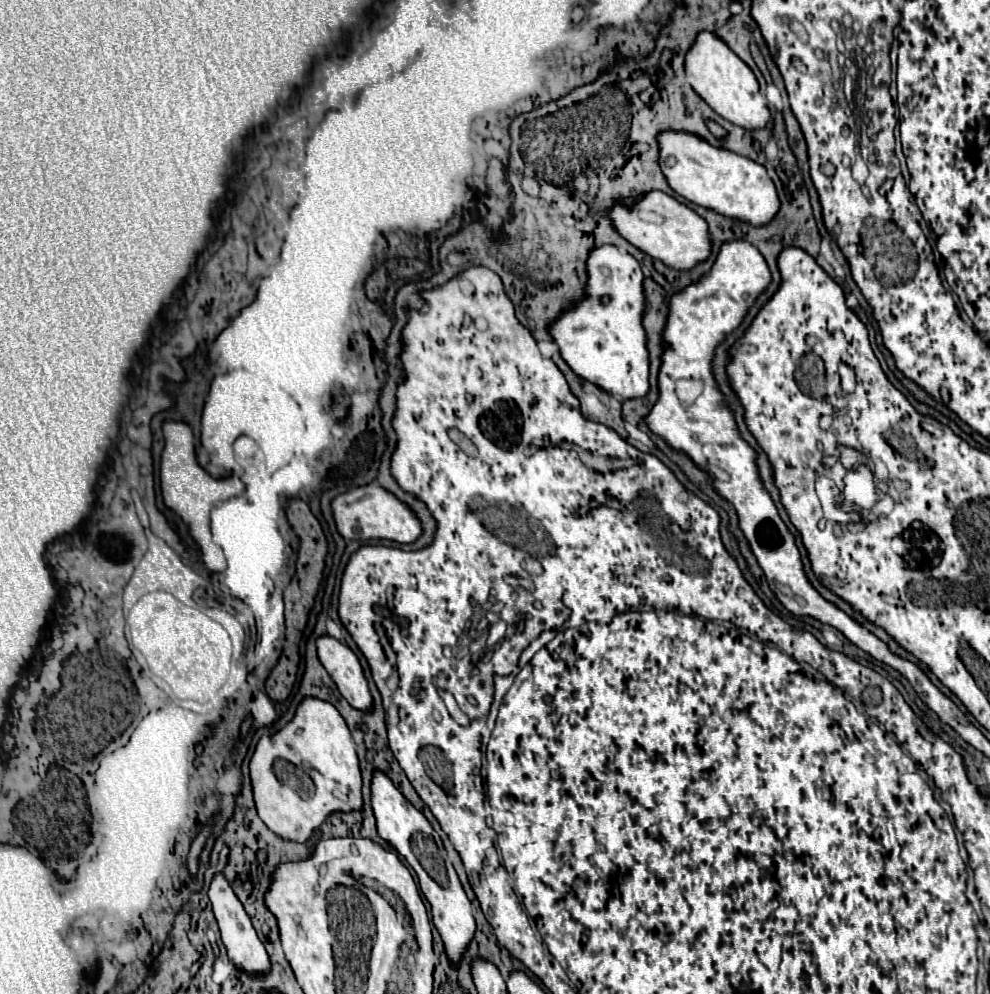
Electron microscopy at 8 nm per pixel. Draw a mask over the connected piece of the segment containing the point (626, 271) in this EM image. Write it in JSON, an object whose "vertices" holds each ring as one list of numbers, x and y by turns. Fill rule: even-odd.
{"vertices":[[614,245,594,249,588,259,586,293,586,301,578,309,564,313,562,321,552,329,562,359,578,377,610,395,618,395,624,401,646,397,650,391,650,355,642,327,646,297,640,263],[604,295,610,297,608,303,600,303]]}

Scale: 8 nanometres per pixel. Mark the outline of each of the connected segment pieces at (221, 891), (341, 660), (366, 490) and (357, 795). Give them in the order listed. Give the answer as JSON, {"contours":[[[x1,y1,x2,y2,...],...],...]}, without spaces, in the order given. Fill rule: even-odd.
{"contours":[[[218,873,208,889,208,897,212,901,212,909,214,909,214,915,216,915,216,921,220,925,220,933,222,933,222,943,226,947,226,953,228,953,228,959,230,963,238,969,238,971,244,971,246,975,250,977,256,977,256,975,266,975,270,973,270,957,266,953,266,947,264,943,258,939,254,927,252,927,252,921,250,917,246,915,242,903,238,901,238,897,234,895,234,891,230,889,230,883,226,881,226,877,222,877,222,873]],[[324,635,318,639,318,657,324,669,334,679,340,695,354,707,364,713,372,711,372,695,368,681,362,673,358,657,350,651,348,645]],[[372,483,338,495,332,501,332,511,336,527,346,541,354,539,354,523,356,523,356,539,388,539,408,545,422,535,422,523,416,517,416,513,382,485]],[[306,697,294,719,276,735,262,737,256,745,256,751,250,759,250,779,254,787,254,801,260,819,266,823,268,829,272,829,278,837,286,841,306,843,314,829,318,829,328,815,332,813,350,813,350,811,362,811,362,775,360,775,360,763,358,755,354,751,352,735,348,731,346,721,342,715,334,709,334,705],[302,779,310,779,312,783,304,785]]]}

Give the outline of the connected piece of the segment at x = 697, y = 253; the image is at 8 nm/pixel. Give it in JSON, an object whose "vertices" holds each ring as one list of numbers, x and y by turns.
{"vertices":[[660,191,646,193,638,199,638,203,632,209,616,203,610,215,612,215,614,227,626,241,630,241,640,251,662,261,664,265,672,269,690,271,698,263,708,261,712,253,712,239,708,233,708,223,696,211,692,211,690,207,672,199,666,193,660,193]]}

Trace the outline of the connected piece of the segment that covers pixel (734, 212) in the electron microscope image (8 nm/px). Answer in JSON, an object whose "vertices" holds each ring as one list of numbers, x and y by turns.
{"vertices":[[684,131,660,133,658,143,662,157,662,173,666,175,670,187,684,199,700,207,712,209,724,217,746,221,754,227,768,225,776,217,780,209,776,185,766,173,766,169,756,161,750,161,748,157,726,149,716,149,704,139]]}

